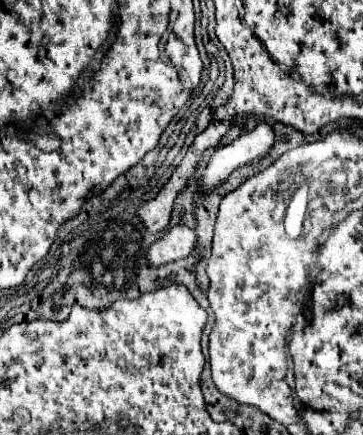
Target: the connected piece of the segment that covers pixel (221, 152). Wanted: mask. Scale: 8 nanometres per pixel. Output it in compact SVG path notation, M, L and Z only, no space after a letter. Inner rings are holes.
M258 123L256 129L242 133L236 141L230 145L218 149L210 161L208 167L202 173L202 179L198 181L200 189L212 189L218 183L222 183L234 169L250 163L252 159L258 159L270 151L274 143L274 131L268 123Z

